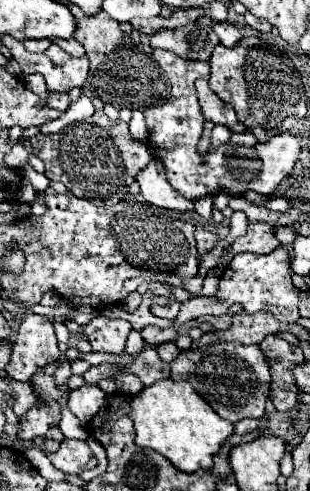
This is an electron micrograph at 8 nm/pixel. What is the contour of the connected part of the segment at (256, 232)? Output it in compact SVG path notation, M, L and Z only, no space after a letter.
M248 221L248 229L244 235L240 235L230 249L222 255L220 265L228 265L234 253L242 251L254 251L254 253L270 253L280 245L280 241L274 235L274 227L270 223L260 223L260 221Z

